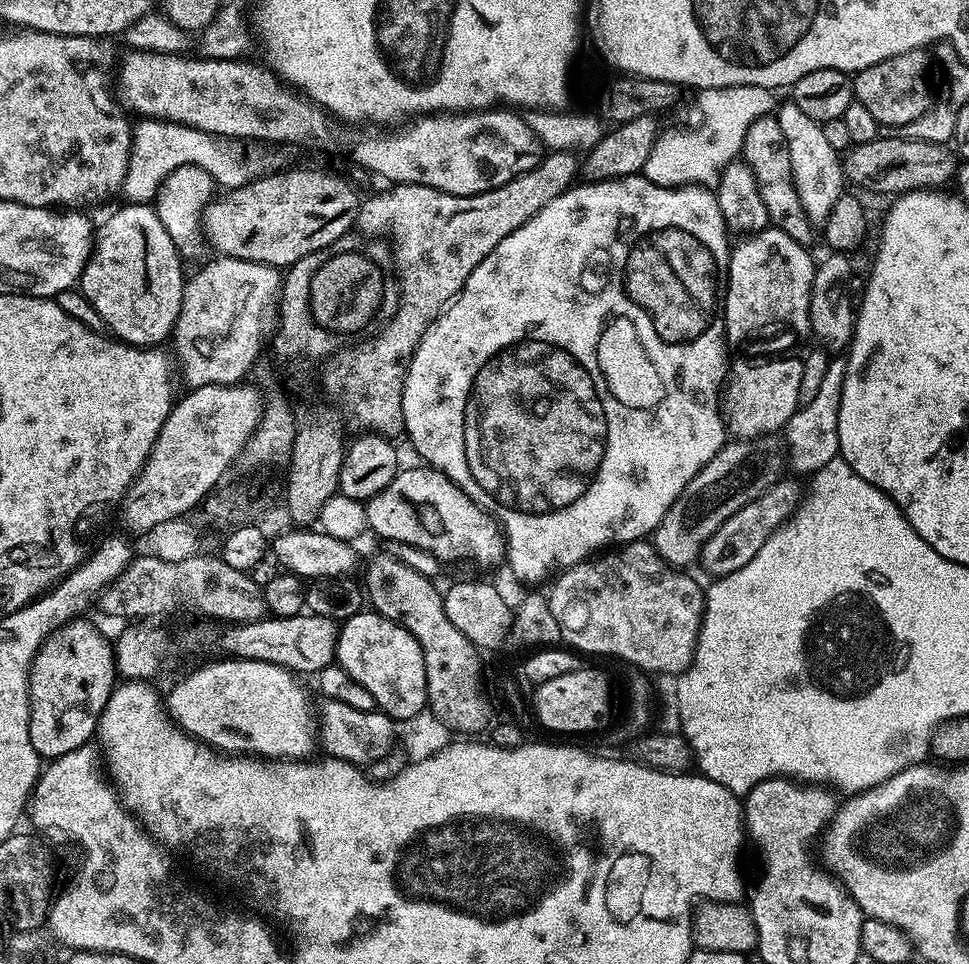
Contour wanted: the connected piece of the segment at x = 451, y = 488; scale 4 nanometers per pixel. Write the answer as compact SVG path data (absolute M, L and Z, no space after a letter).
M427 466L419 467L420 468L401 467L399 471L397 471L396 477L390 482L390 486L386 486L386 490L382 490L377 496L367 501L365 512L366 518L368 519L368 528L371 529L371 531L376 531L377 534L381 536L381 541L387 542L389 540L397 540L403 544L424 548L427 552L433 552L442 562L448 562L448 560L477 560L480 564L496 564L500 560L501 563L501 561L505 559L506 549L504 547L503 533L500 531L499 525L496 523L495 519L493 519L489 513L487 516L487 514L479 508L481 505L477 503L477 501L470 499L461 488L450 482L450 480L446 478L444 472L438 471L437 468L429 468Z

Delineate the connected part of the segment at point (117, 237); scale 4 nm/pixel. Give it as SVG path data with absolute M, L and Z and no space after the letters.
M128 202L123 206L95 229L92 253L80 275L78 291L102 314L113 337L133 346L160 346L176 326L185 265L151 203Z

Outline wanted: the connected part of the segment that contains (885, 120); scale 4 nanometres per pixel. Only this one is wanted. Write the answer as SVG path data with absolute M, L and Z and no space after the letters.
M915 48L912 52L907 52L901 56L891 56L888 60L883 60L866 70L855 73L854 96L858 101L859 107L864 112L874 114L876 124L880 126L882 124L899 126L906 122L914 122L914 118L926 114L928 108L934 103L932 92L928 89L928 58L930 62L929 53L925 49Z

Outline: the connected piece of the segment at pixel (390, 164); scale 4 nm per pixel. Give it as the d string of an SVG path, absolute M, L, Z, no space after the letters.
M445 110L439 114L424 114L400 133L368 132L352 148L357 165L368 169L373 177L381 176L384 182L421 184L455 196L473 196L494 190L538 166L542 158L539 137L523 115L515 116L512 110Z

